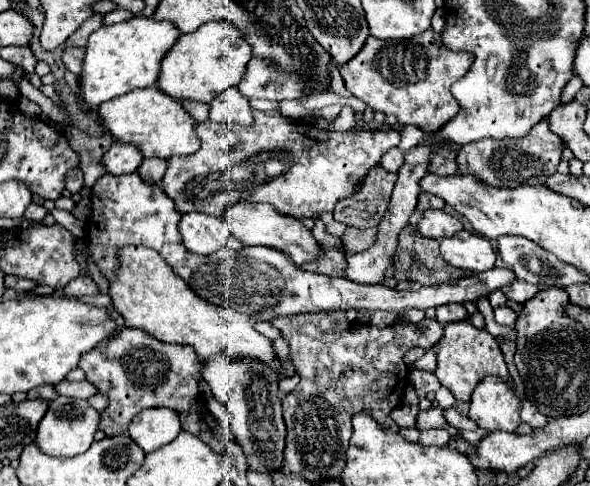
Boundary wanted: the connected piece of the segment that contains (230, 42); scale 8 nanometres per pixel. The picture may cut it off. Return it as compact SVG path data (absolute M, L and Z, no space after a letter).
M211 20L203 24L197 32L183 34L175 48L165 56L159 88L175 100L193 98L199 102L211 102L217 94L241 82L247 62L253 58L249 42L243 38L241 30L227 20Z

